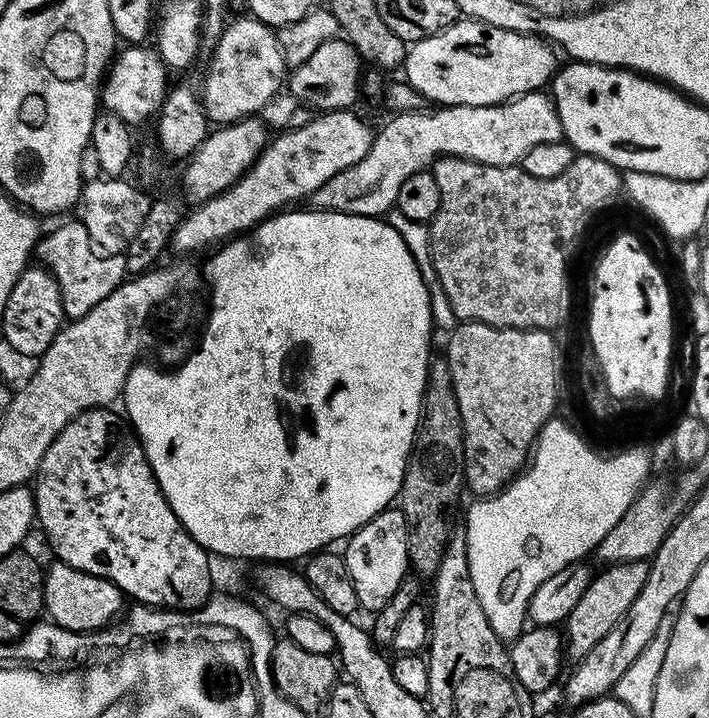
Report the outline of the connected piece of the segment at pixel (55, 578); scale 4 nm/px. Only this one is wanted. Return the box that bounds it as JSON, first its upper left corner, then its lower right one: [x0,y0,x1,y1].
[44,562,124,633]

